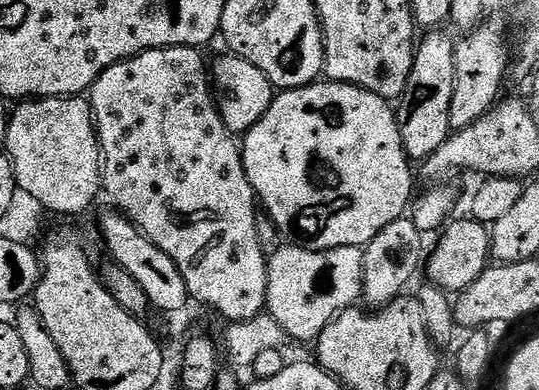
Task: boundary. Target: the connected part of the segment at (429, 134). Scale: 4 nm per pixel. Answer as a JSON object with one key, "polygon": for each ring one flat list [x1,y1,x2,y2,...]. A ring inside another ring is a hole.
{"polygon":[[432,28,425,33,428,35,421,42,419,39,412,55,406,88,395,107,402,144,412,160,427,160,434,152,438,152,438,148,442,148,450,133,450,100,454,100,457,43,452,42,451,36,444,32,443,29]]}

